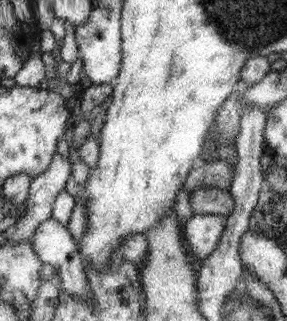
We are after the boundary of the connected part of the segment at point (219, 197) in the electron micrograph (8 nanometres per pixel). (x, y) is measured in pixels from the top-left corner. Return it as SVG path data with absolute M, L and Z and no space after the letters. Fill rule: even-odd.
M200 186L189 194L194 214L223 215L224 218L228 218L231 209L235 207L235 200L227 189Z

